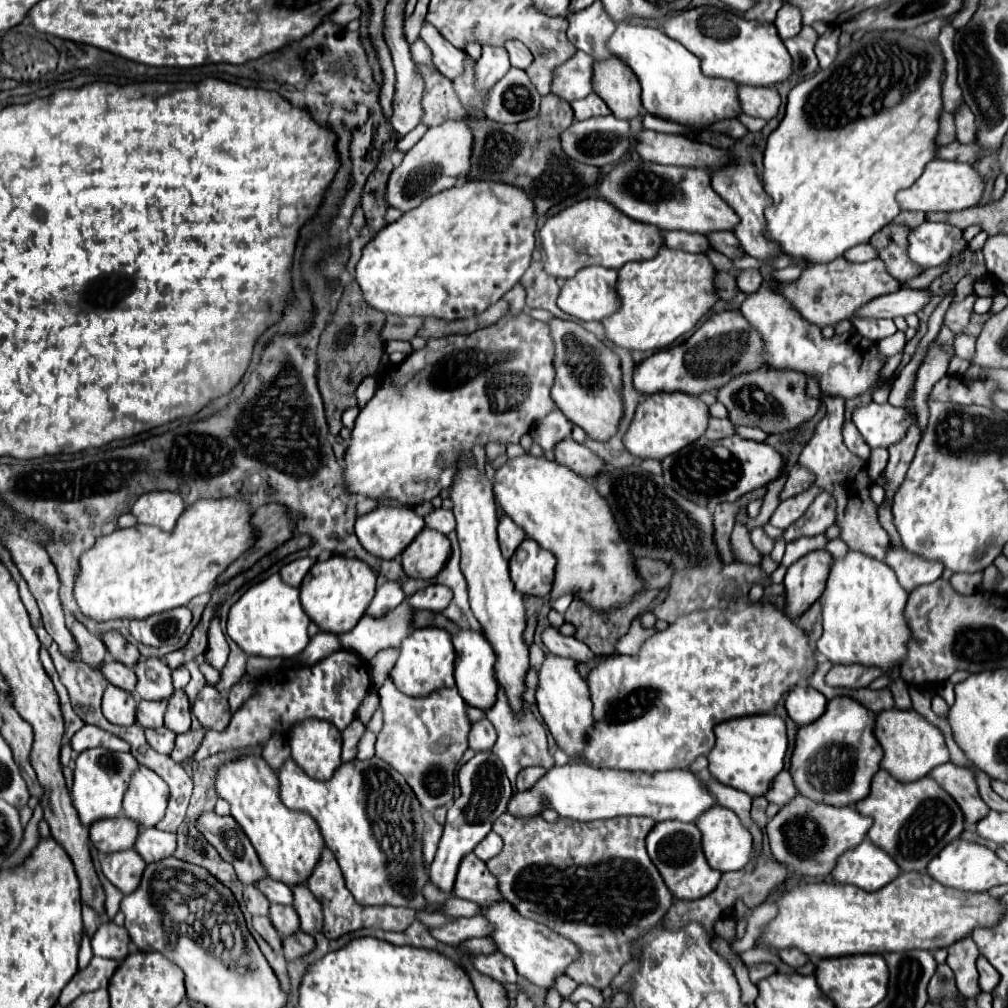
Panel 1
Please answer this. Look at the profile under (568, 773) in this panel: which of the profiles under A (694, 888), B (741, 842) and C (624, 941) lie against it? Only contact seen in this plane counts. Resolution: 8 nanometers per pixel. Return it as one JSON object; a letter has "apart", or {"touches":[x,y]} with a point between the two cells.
{"A":{"touches":[676,820]},"B":{"touches":[704,811]},"C":{"touches":[609,818]}}

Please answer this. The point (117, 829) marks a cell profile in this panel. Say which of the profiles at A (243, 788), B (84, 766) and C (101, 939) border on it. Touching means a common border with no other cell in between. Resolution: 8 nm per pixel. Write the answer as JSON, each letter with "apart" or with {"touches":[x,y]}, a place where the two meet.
{"A":"apart","B":{"touches":[104,818]},"C":"apart"}

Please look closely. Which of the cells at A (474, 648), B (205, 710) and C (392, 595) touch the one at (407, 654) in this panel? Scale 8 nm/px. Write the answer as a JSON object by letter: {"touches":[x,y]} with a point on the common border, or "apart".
{"A":{"touches":[455,659]},"B":"apart","C":"apart"}

